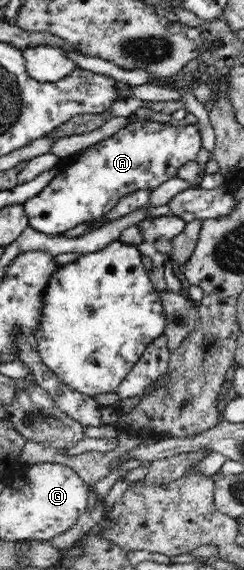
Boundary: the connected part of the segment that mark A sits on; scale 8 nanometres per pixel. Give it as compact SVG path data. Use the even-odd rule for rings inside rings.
M144 119L130 120L118 133L83 149L77 158L60 158L56 177L38 195L23 203L29 232L59 235L82 223L105 216L122 197L136 190L156 189L176 177L182 165L197 159L202 137L196 126L178 123L176 127Z

